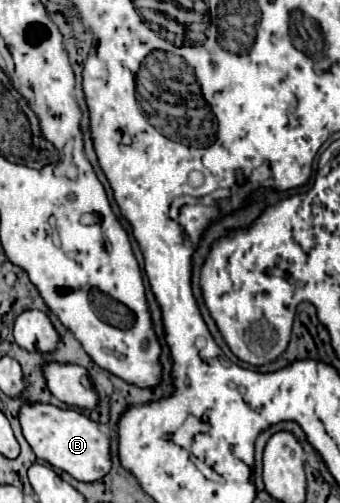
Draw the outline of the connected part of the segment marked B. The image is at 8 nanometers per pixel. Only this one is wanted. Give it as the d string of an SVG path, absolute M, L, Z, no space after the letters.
M24 405L20 409L22 433L30 447L34 449L38 459L48 461L52 467L58 467L70 473L74 479L82 483L94 483L104 479L112 469L110 455L110 439L104 435L96 421L74 409L58 409L54 405Z

